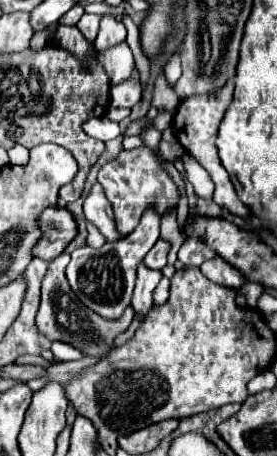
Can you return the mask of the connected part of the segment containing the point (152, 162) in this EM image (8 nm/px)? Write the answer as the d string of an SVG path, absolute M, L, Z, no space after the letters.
M160 141L158 151L154 151L150 147L122 151L116 159L102 165L102 169L98 171L98 181L106 189L106 197L112 203L116 231L120 235L130 235L138 227L142 213L150 207L154 207L154 211L160 217L164 213L168 213L170 209L178 207L180 191L178 191L176 183L172 181L172 177L168 175L168 171L162 167L162 161L174 163L182 157L182 153L184 153L184 149L178 143Z

